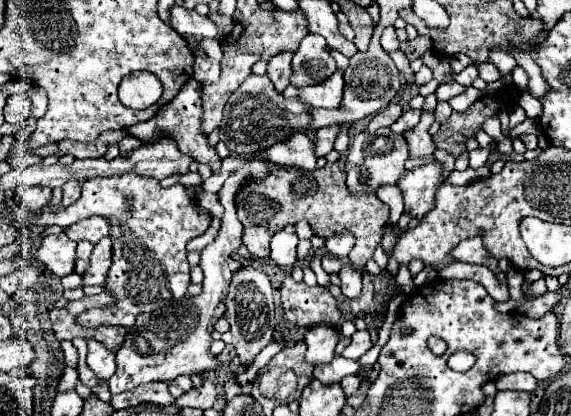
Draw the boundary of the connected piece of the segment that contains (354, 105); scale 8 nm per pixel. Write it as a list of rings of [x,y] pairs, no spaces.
[[[375,29],[373,39],[369,43],[369,49],[365,53],[355,53],[351,57],[349,67],[345,69],[345,95],[343,95],[341,107],[337,107],[337,109],[311,109],[313,123],[309,129],[321,129],[321,127],[327,127],[331,123],[343,123],[343,121],[355,123],[355,121],[373,117],[383,107],[387,107],[389,103],[393,103],[397,99],[397,93],[401,89],[399,71],[397,71],[393,59],[383,51],[379,39],[381,39],[381,33],[379,33],[379,29]]]

